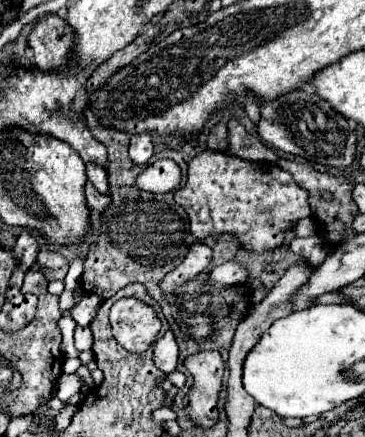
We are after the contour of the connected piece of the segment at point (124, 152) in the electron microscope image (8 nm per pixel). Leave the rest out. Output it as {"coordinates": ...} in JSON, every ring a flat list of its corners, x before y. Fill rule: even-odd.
{"coordinates":[[85,109,83,117,93,137,105,143,107,153,109,153,107,175,109,175,111,203,101,213,101,229,99,229,97,241,89,247,85,271,81,277,81,287,103,299,113,297,119,289,129,285,129,281,139,281,145,287,159,287,157,275,169,273,171,261,175,261,175,255,187,255,189,247,197,243,197,239,193,239,189,231,189,217,185,209,173,201,173,193,155,195,149,191,141,191,135,185,135,177,147,165,131,163,129,135,125,131,115,131,111,127,105,127,99,121,97,113,91,109],[147,261,153,261,159,265,147,265]]}

